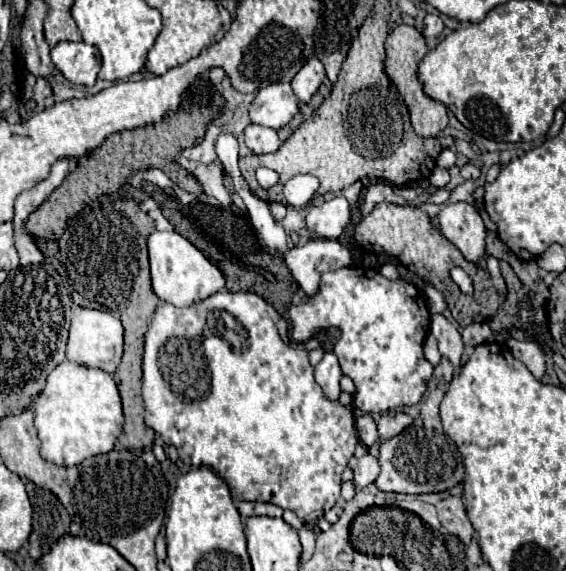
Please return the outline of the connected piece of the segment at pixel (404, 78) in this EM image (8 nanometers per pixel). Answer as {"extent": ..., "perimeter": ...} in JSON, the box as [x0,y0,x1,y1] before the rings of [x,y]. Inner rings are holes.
{"extent":[384,26,448,138],"perimeter":[[[396,26],[388,38],[386,38],[386,60],[384,60],[384,70],[388,74],[388,78],[396,84],[400,96],[404,98],[406,106],[408,106],[408,112],[410,112],[410,122],[412,122],[412,128],[418,136],[422,138],[432,138],[432,136],[438,136],[446,126],[448,126],[448,110],[442,102],[436,102],[432,98],[428,98],[416,78],[416,68],[418,68],[418,62],[424,58],[426,54],[426,40],[424,36],[412,28],[412,26]]]}

